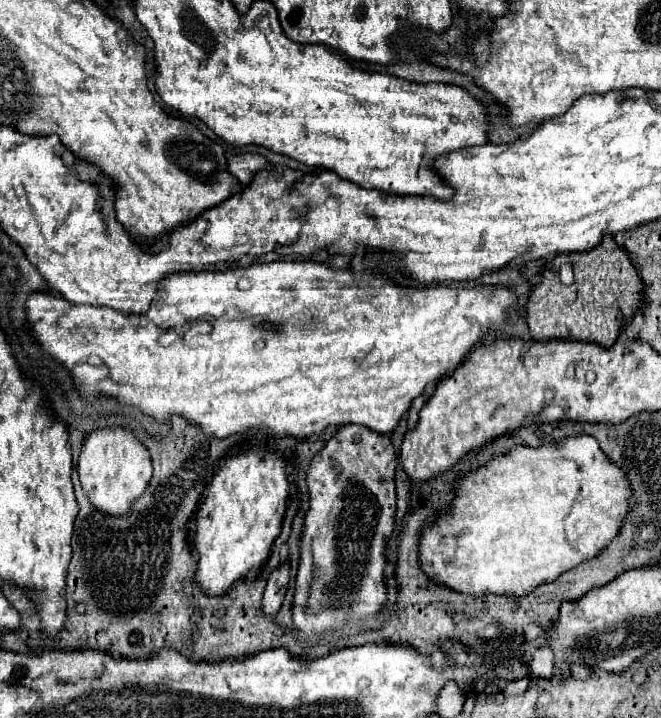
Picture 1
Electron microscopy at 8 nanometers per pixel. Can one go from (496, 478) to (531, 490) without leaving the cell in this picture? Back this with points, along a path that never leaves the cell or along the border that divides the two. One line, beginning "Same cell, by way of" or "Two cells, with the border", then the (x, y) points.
Same cell, by way of (513, 486)

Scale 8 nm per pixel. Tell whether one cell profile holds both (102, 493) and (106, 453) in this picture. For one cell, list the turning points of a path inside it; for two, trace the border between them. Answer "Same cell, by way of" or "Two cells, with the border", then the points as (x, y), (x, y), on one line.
Same cell, by way of (102, 471)

